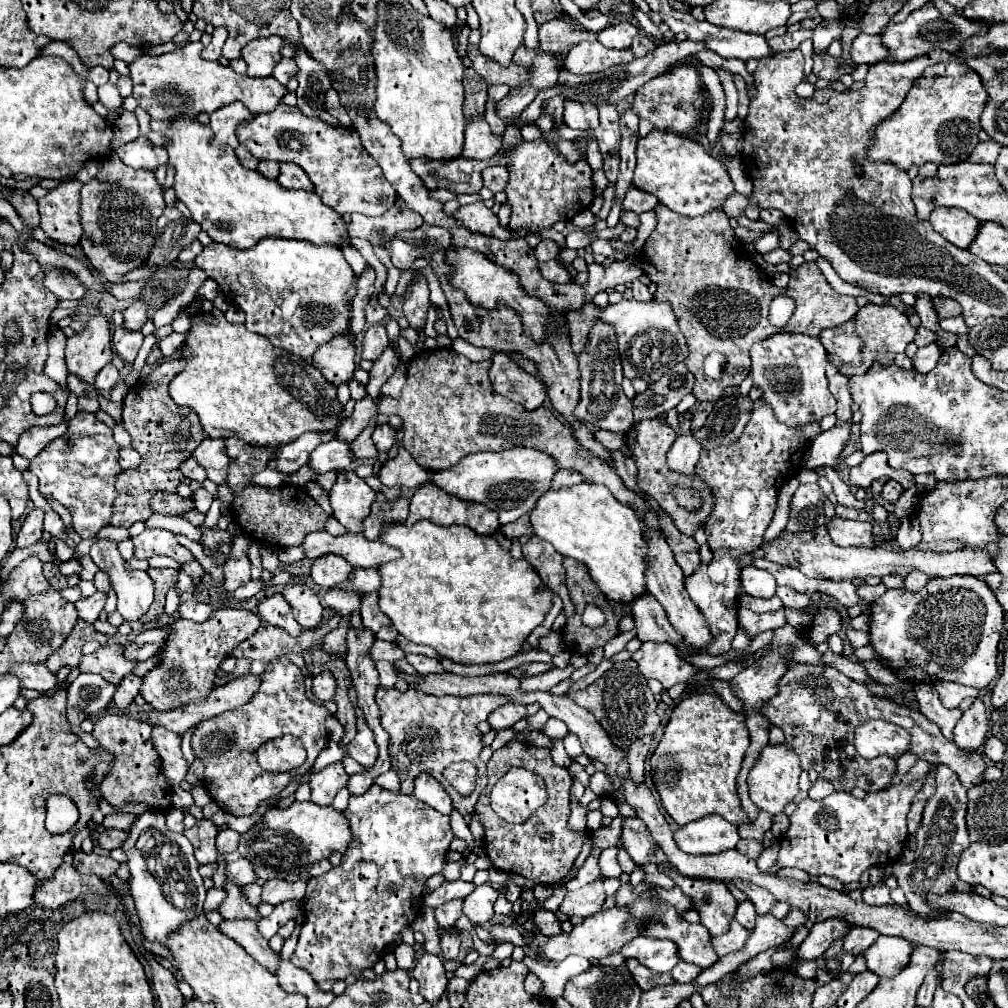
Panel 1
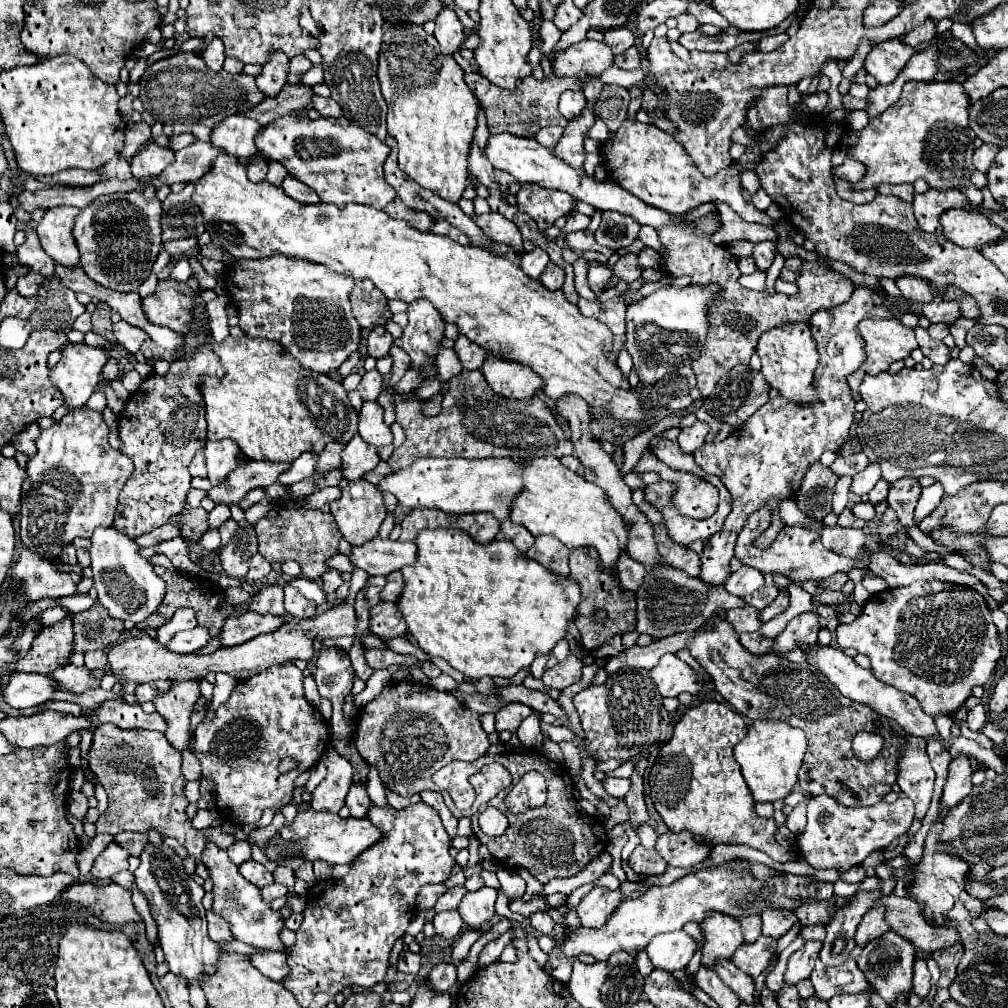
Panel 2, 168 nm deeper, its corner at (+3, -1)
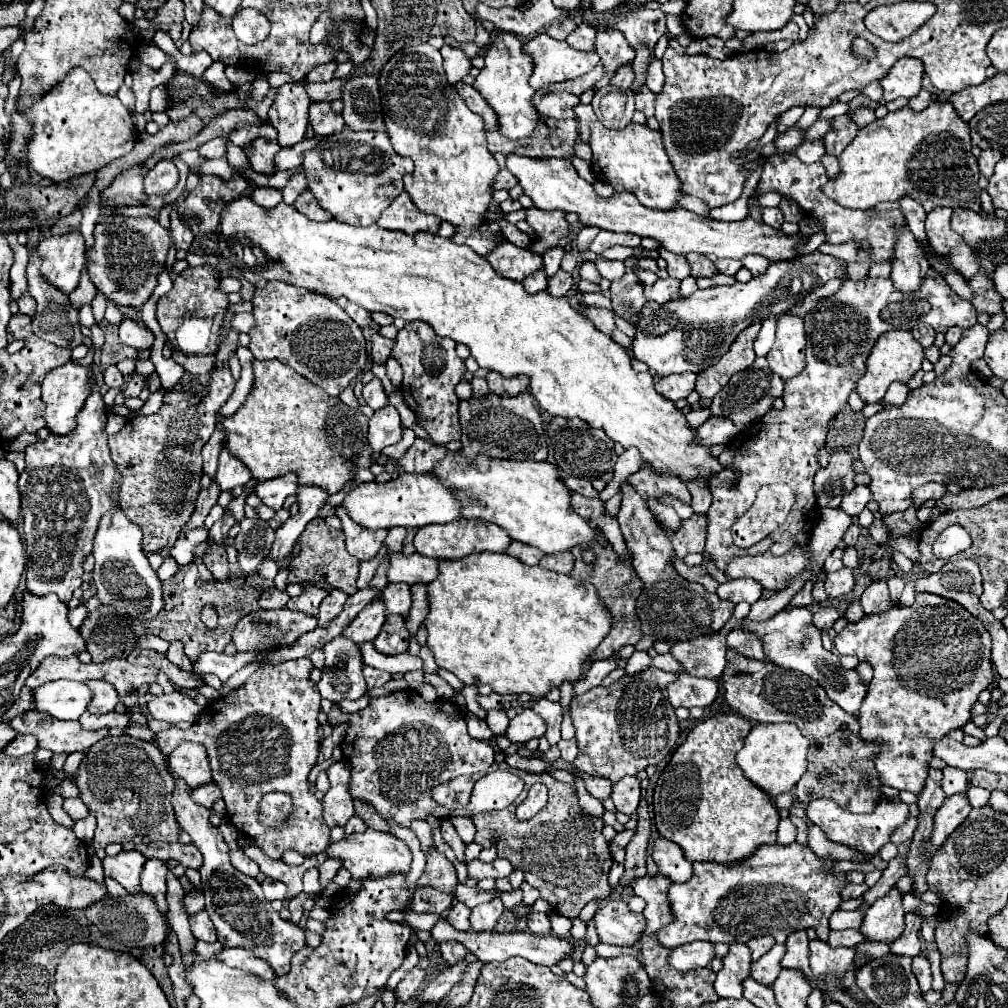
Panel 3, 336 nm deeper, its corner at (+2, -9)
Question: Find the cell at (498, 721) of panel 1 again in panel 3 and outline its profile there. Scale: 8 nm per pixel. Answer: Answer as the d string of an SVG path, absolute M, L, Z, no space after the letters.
M522 709L508 725L506 729L506 737L514 743L522 743L522 741L530 741L534 737L542 737L546 731L546 723L542 721L542 717L538 713L534 713L532 709Z

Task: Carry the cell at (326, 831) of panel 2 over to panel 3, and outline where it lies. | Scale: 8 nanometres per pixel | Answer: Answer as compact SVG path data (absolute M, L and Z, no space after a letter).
M366 829L364 833L352 833L340 841L332 841L326 847L326 855L330 859L342 861L342 867L352 873L352 879L364 879L364 877L384 877L388 873L408 873L412 855L404 841L396 839L390 833Z

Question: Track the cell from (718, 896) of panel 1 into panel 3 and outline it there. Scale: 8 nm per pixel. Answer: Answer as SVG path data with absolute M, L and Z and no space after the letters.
M730 943L728 955L722 959L722 969L716 973L714 991L720 997L742 997L742 981L750 975L750 949L744 943Z

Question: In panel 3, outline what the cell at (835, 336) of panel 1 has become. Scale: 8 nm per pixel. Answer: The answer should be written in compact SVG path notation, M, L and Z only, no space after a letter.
M936 269L930 271L918 293L898 293L890 279L848 279L834 297L822 299L818 307L804 317L808 335L806 373L786 381L782 395L786 405L782 411L768 411L760 421L746 427L730 441L730 445L726 445L718 457L722 469L710 477L712 505L708 509L708 539L704 553L708 553L710 561L720 571L726 569L736 551L740 555L740 549L732 541L730 527L750 509L758 489L766 483L786 483L796 495L794 507L782 525L782 553L796 543L808 543L818 517L812 477L820 469L818 453L826 445L828 425L832 417L846 407L856 381L866 369L864 361L878 335L892 329L910 329L918 319L916 313L924 313L924 321L934 331L942 333L950 327L968 329L976 323L976 311L970 301L958 297Z

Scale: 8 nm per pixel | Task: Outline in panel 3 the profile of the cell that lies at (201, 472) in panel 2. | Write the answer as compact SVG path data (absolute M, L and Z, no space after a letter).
M216 429L210 437L210 441L204 445L202 449L202 457L204 457L204 473L208 477L214 477L216 473L216 465L218 465L218 453L222 451L222 429Z

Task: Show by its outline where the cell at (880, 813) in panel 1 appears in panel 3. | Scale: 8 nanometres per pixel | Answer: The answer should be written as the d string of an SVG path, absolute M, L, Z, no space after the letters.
M816 799L806 807L806 817L814 825L818 825L832 843L842 843L842 845L848 845L848 847L856 849L862 855L862 859L856 861L856 863L862 865L862 863L868 863L880 851L880 847L890 841L890 835L894 833L894 829L898 829L900 825L904 825L908 821L910 811L908 811L908 805L904 805L904 803L894 805L894 803L890 803L890 799L884 799L878 805L878 809L874 809L874 813L854 815L850 811L840 809L830 799Z

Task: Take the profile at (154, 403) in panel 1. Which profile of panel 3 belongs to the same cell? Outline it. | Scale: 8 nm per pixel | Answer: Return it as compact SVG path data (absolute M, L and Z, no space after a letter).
M226 329L218 351L216 365L210 373L208 385L202 393L166 391L162 407L152 415L136 415L124 429L110 437L110 457L124 475L120 487L120 509L136 523L142 533L142 547L146 553L170 555L180 529L188 523L194 501L200 491L202 477L202 447L216 429L216 411L226 403L234 391L234 377L228 369L228 355L238 347L238 331Z

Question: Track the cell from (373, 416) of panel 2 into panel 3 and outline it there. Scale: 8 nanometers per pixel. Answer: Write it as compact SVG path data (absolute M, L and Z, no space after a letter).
M386 405L370 417L368 423L368 445L380 453L384 447L394 445L402 439L402 423L400 415L392 405Z

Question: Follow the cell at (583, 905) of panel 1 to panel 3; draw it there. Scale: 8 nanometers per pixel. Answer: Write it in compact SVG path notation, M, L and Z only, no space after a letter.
M612 899L600 907L594 915L596 931L600 943L612 945L636 945L646 929L646 919L642 913L632 913L628 903L622 899Z

